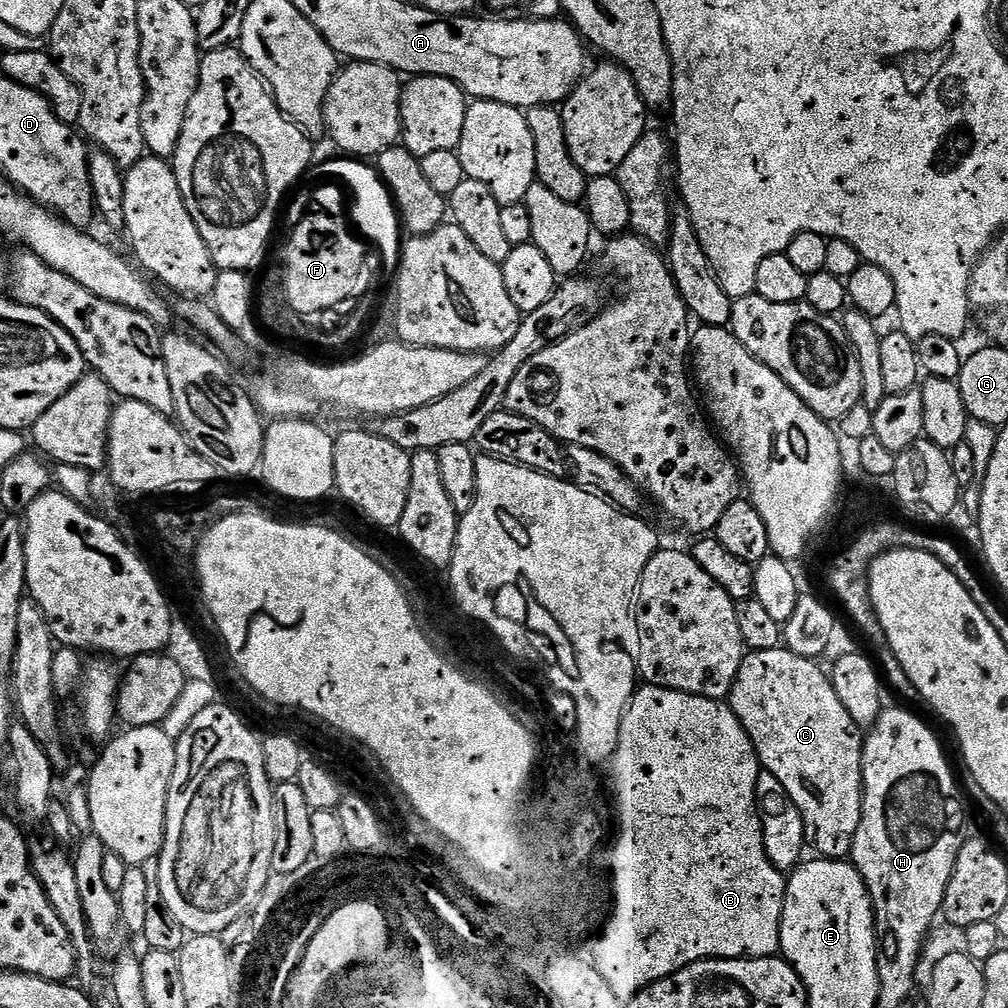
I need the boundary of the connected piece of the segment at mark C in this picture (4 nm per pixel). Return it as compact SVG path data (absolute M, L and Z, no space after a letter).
M781 646L774 650L766 650L765 652L749 651L745 655L742 666L738 670L738 678L732 687L732 695L730 703L736 716L742 722L743 728L747 732L747 736L751 738L751 742L756 750L756 756L761 762L761 767L778 778L786 792L790 794L791 801L794 806L798 807L798 812L802 816L804 826L805 843L812 849L817 851L817 855L825 859L845 859L851 855L853 836L857 832L858 826L861 824L861 806L863 804L863 752L864 739L860 727L848 712L847 704L841 699L840 694L834 690L832 685L832 677L827 671L824 672L819 668L815 659L807 656L799 656L789 650L787 646Z

